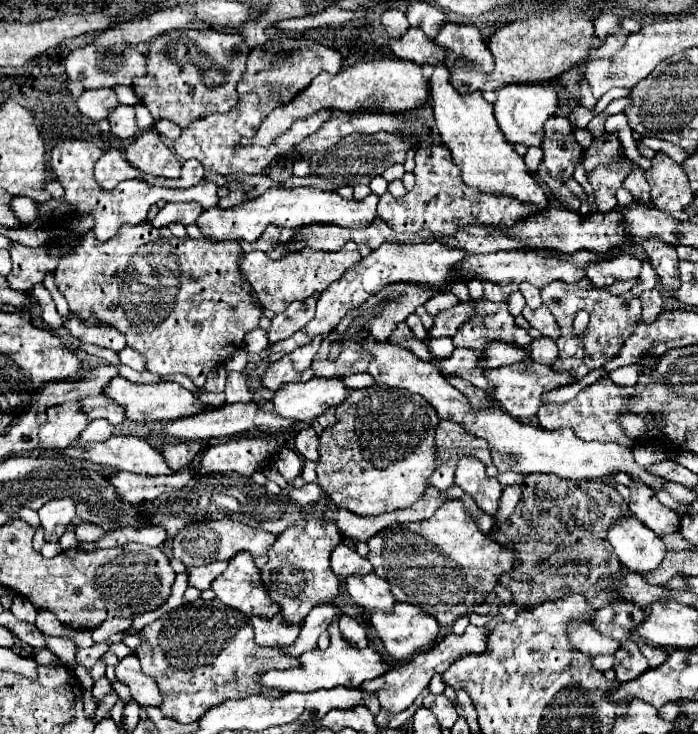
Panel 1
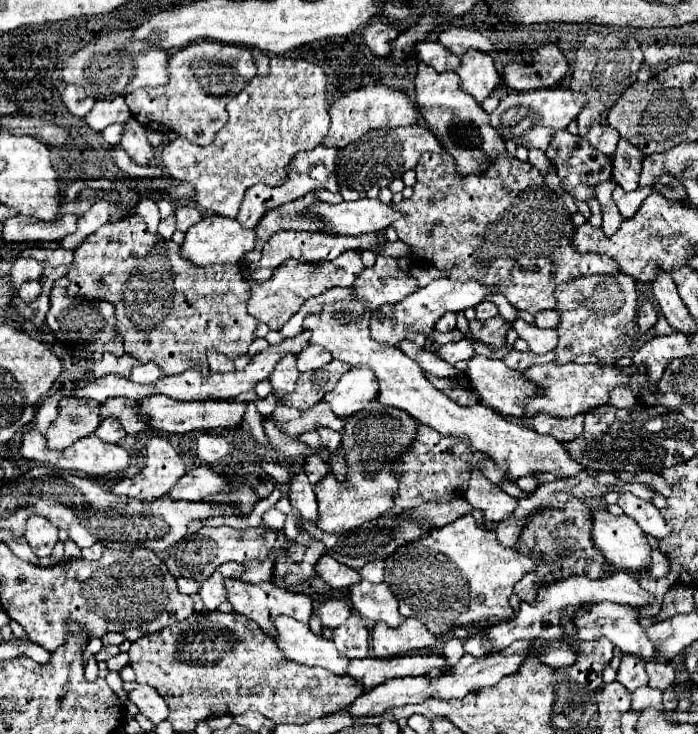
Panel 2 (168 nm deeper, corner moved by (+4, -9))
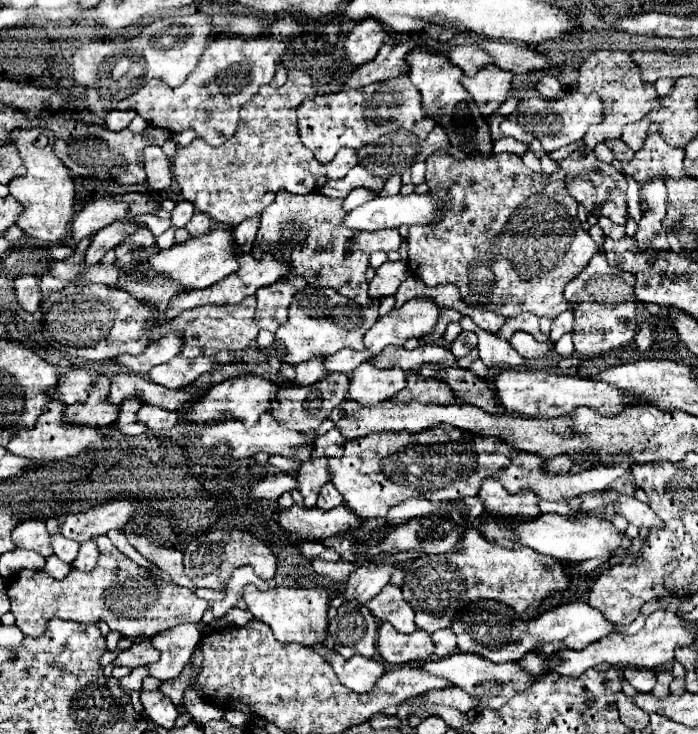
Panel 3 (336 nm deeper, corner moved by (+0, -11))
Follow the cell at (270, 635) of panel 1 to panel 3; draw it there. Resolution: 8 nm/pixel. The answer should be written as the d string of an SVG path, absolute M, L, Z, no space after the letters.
M316 644L314 650L332 664L338 680L346 688L350 688L352 692L358 692L358 694L372 690L372 684L376 684L376 680L386 672L384 664L378 660L372 660L372 658L352 656L350 660L344 660L336 652L326 650L322 644Z

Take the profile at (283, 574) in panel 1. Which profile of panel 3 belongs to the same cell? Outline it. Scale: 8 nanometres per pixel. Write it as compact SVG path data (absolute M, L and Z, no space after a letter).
M328 458L306 460L306 462L302 464L302 468L298 470L296 480L300 482L300 494L304 496L306 506L314 506L320 488L330 482Z

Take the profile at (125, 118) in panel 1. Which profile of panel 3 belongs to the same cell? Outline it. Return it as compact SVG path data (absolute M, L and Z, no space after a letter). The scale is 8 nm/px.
M148 146L144 150L144 168L146 168L146 182L150 188L164 192L172 186L172 170L170 170L170 160L162 152L160 146Z

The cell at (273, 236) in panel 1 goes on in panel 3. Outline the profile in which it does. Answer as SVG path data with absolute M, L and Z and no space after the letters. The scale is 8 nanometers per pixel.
M278 192L276 200L264 210L260 218L262 222L254 240L252 256L262 256L264 252L278 254L290 264L289 276L304 276L310 286L330 286L350 298L354 304L368 308L372 298L368 296L368 280L364 272L368 268L370 254L376 250L398 250L402 238L394 228L384 232L344 228L344 216L346 212L342 208L342 198L328 198L316 192L308 196Z

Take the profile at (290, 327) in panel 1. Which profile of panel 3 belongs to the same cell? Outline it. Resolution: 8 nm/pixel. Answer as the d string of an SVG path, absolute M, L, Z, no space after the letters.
M384 262L376 270L376 276L370 282L370 290L368 292L372 294L372 298L396 294L398 286L406 278L408 278L408 266L406 266L406 262Z

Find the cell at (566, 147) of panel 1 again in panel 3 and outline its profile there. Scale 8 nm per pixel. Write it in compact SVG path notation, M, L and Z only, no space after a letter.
M580 148L574 150L568 158L558 162L566 170L566 188L572 198L578 200L586 208L588 214L606 216L614 224L626 224L628 212L626 212L626 178L620 170L616 170L612 164L604 164L594 156L594 150Z

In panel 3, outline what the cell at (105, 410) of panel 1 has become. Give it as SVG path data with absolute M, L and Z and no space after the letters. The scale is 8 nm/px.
M144 404L140 408L140 412L138 412L138 418L140 418L140 422L146 424L148 432L164 434L164 432L168 432L178 422L178 412Z

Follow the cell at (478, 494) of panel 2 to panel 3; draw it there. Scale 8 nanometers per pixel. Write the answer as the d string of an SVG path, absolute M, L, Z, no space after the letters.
M484 480L478 496L484 502L486 512L492 516L500 516L500 518L540 516L538 510L540 498L530 488L522 488L516 494L508 494L498 480Z

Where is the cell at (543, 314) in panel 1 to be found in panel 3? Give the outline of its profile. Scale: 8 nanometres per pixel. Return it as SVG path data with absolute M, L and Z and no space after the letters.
M514 332L510 338L510 346L522 356L522 358L542 358L548 354L552 344L540 344L536 342L528 332Z

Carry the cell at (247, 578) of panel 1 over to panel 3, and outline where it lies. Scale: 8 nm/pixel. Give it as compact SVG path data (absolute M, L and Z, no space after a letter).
M248 584L242 596L248 604L248 610L254 614L254 618L272 628L276 640L284 644L298 642L302 646L314 646L324 642L326 628L328 628L328 606L330 606L330 596L326 594L326 590L278 586L266 592L260 592L256 586Z

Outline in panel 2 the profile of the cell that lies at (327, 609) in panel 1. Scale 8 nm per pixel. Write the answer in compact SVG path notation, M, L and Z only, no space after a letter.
M328 600L320 606L314 608L314 618L320 618L320 624L326 628L336 628L340 624L344 624L344 620L350 616L348 614L348 606L340 600Z

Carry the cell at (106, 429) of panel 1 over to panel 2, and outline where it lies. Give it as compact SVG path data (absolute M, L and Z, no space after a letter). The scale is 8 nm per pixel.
M106 418L100 422L100 426L94 432L96 436L100 436L102 442L118 442L126 432L122 430L118 418Z

